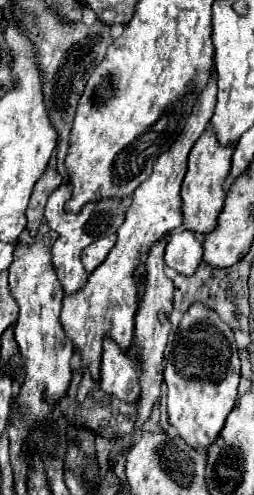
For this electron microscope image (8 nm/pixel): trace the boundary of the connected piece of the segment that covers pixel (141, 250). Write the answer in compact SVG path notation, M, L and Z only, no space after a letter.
M214 77L208 83L208 87L202 91L192 115L188 117L188 125L184 127L182 135L176 139L176 143L162 153L156 163L152 175L132 193L132 205L126 211L126 219L122 227L118 229L118 241L114 249L108 253L106 261L94 269L88 277L88 283L84 289L80 289L74 295L64 297L64 309L60 315L60 321L72 339L74 347L82 353L82 365L92 373L92 377L98 381L100 373L100 357L102 357L102 339L112 337L122 349L128 349L132 345L132 329L134 329L134 317L138 311L140 301L140 287L136 279L136 269L144 265L144 259L148 257L154 243L164 241L176 227L182 225L182 197L180 197L180 185L186 175L186 161L192 145L202 135L206 125L212 119L214 113Z

